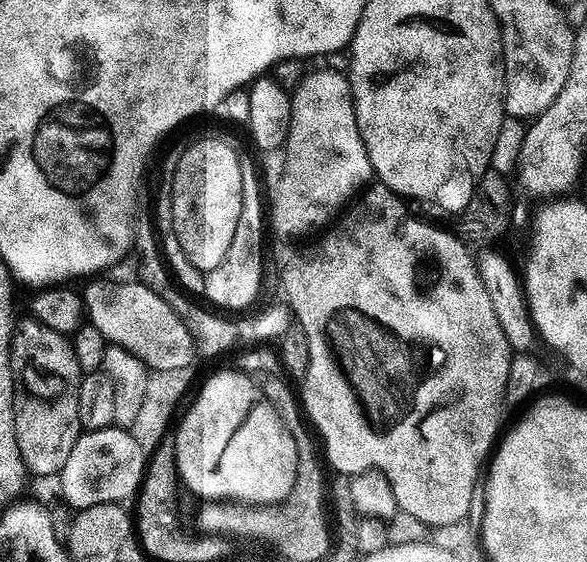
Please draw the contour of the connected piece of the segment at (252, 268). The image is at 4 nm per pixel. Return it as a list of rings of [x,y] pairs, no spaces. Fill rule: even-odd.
[[[247,155],[240,158],[242,171],[242,191],[244,192],[244,211],[238,219],[238,227],[234,231],[234,239],[226,250],[228,261],[222,259],[218,267],[207,270],[204,277],[204,293],[222,309],[248,309],[256,301],[260,293],[260,284],[264,281],[264,245],[260,240],[264,233],[260,230],[259,221],[265,220],[266,213],[260,210],[260,181],[256,178],[256,169]]]

